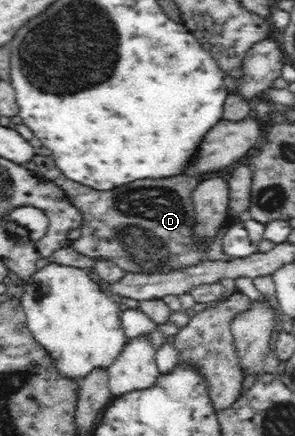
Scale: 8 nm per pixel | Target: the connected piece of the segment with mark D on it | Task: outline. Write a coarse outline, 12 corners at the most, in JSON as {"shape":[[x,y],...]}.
{"shape":[[35,155],[81,212],[71,247],[126,272],[201,262],[199,181],[181,175],[99,191]]}

